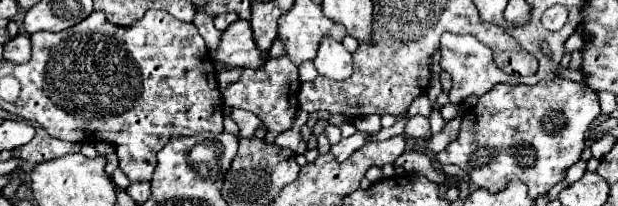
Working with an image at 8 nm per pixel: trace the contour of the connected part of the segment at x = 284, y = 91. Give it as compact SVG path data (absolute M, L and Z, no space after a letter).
M282 55L280 59L268 59L264 67L260 67L258 71L244 69L242 79L222 91L222 99L224 99L224 105L228 107L254 113L266 125L268 129L266 141L272 143L280 133L292 127L292 121L298 113L298 87L300 87L298 69L290 63L290 59L286 59L286 55Z

